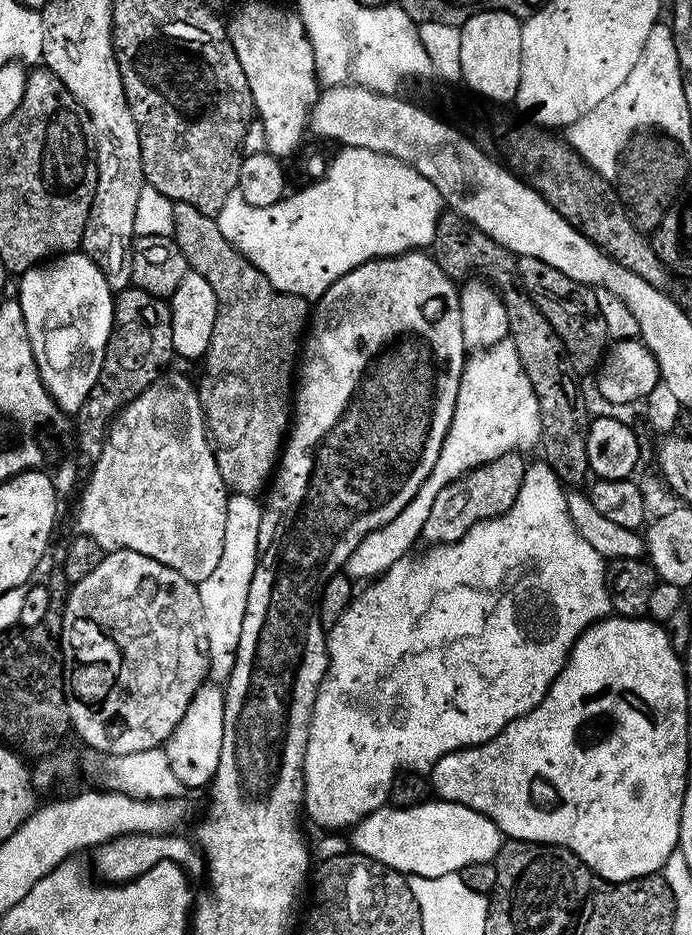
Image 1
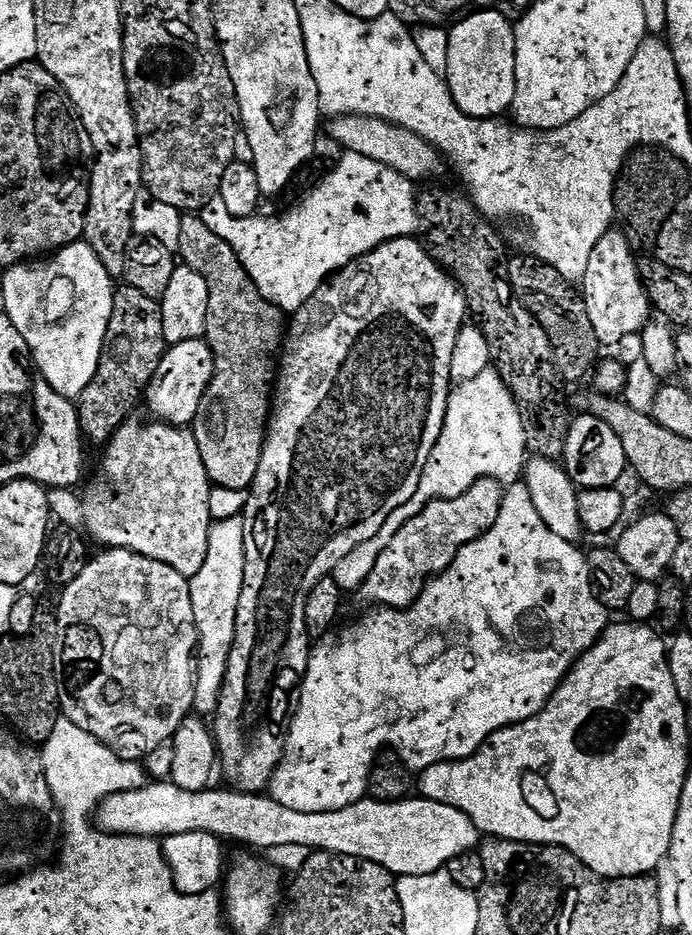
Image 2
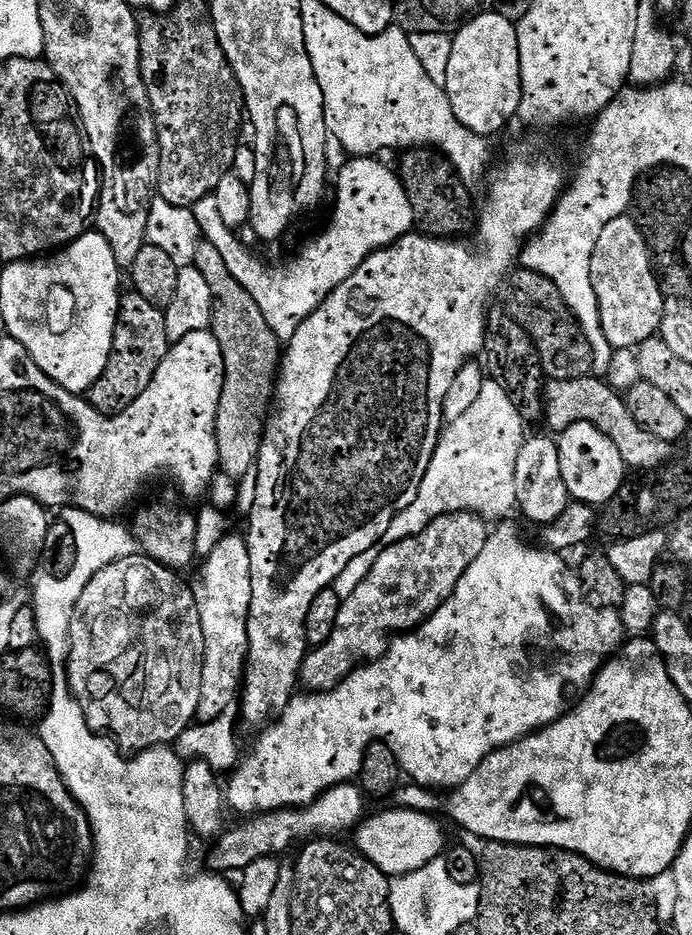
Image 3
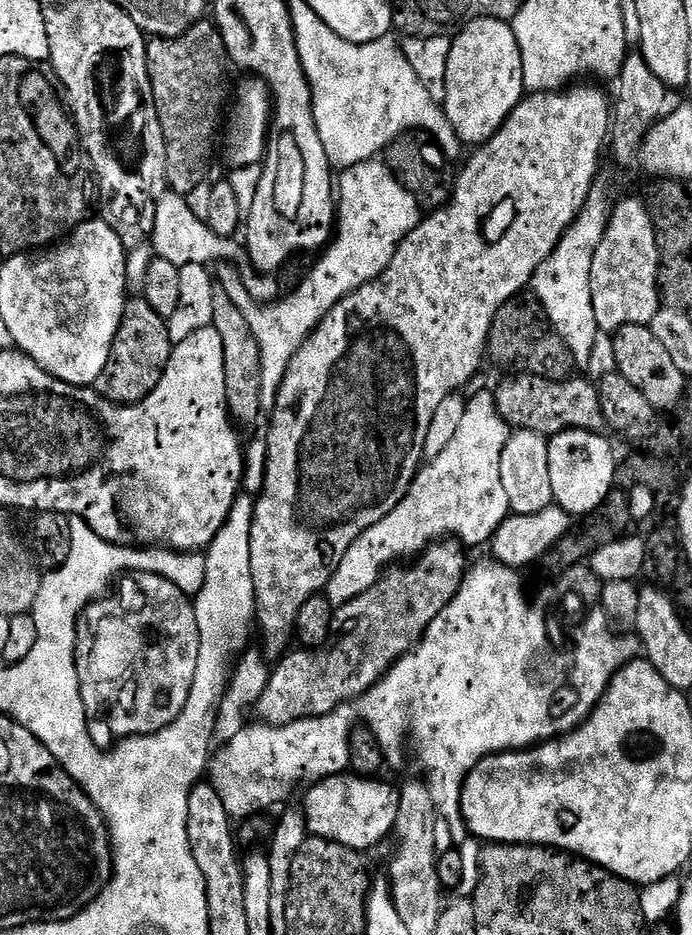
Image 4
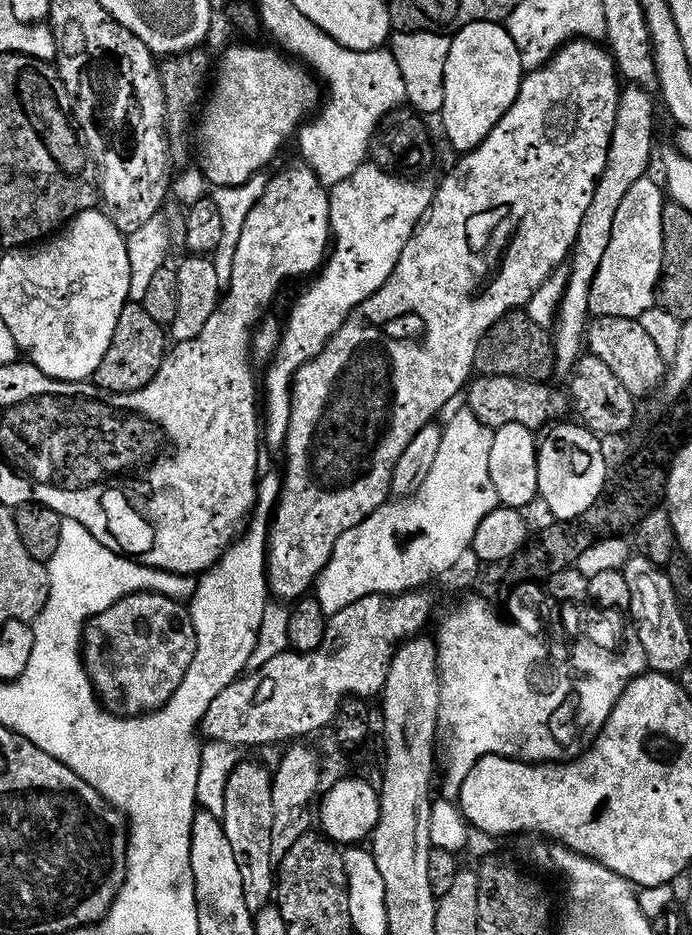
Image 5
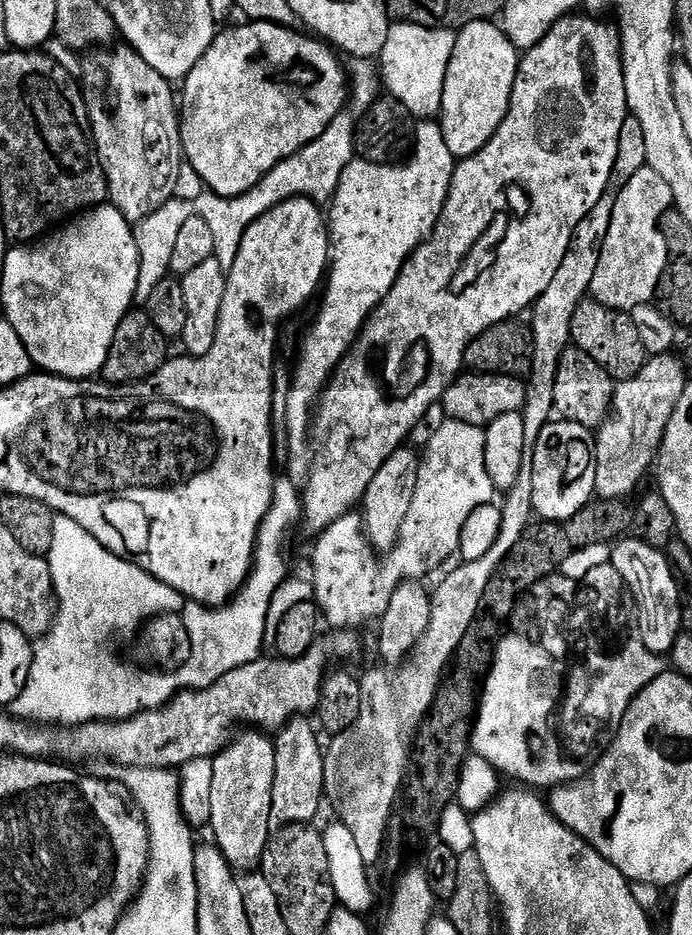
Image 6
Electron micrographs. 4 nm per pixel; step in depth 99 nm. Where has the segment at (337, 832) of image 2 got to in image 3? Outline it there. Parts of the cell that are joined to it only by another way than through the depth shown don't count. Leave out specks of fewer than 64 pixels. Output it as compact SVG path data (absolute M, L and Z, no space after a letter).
M397 806L390 808L389 812L380 812L377 816L369 815L354 832L356 851L374 862L374 866L378 866L378 870L385 872L389 878L418 871L439 857L446 848L444 832L435 815Z

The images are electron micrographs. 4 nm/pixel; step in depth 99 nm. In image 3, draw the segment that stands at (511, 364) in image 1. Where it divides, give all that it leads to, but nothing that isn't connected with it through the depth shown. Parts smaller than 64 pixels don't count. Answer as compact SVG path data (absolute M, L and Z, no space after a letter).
M492 378L485 379L474 406L458 422L441 431L440 444L434 450L426 478L422 478L418 498L390 522L390 530L386 530L383 539L385 545L417 536L432 520L452 512L475 512L489 522L511 517L508 515L512 508L514 512L517 507L516 467L526 439L525 417L509 389L501 381L500 384Z

